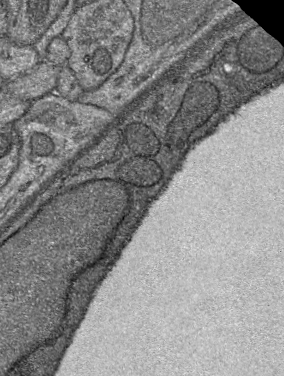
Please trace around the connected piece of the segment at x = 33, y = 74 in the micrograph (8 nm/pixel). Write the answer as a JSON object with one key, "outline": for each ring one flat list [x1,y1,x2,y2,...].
{"outline":[[41,61,32,70,6,80,3,89,9,94,33,101,54,90,61,66]]}

